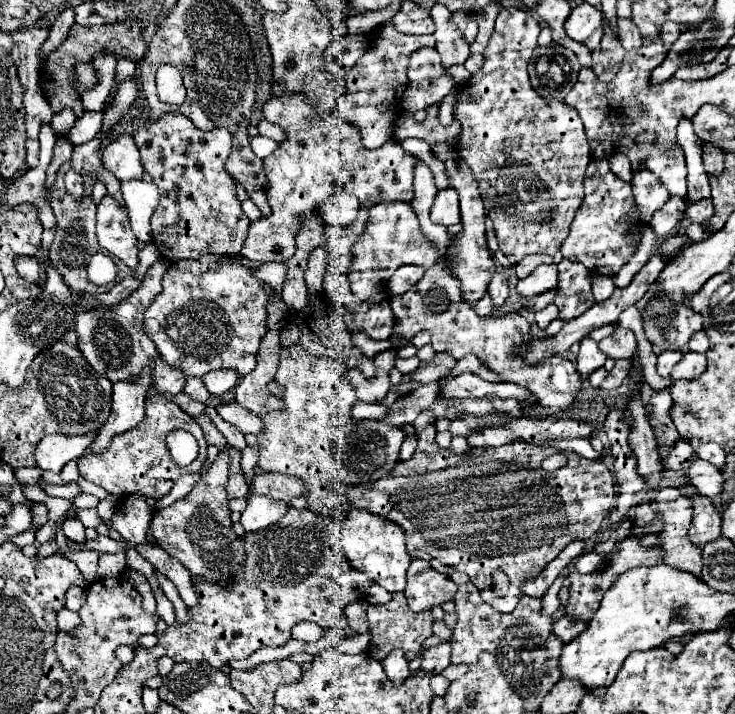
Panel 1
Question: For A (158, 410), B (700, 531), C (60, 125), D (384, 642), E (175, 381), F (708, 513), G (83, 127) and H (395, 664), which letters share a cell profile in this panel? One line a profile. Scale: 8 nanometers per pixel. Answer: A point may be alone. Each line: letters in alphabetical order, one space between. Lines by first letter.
A
B F
C
D
E
G
H

